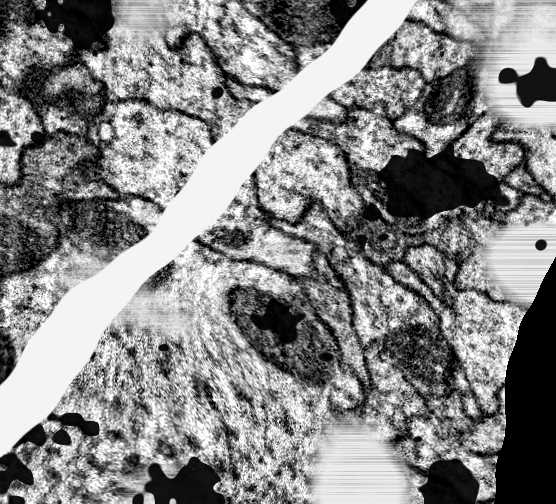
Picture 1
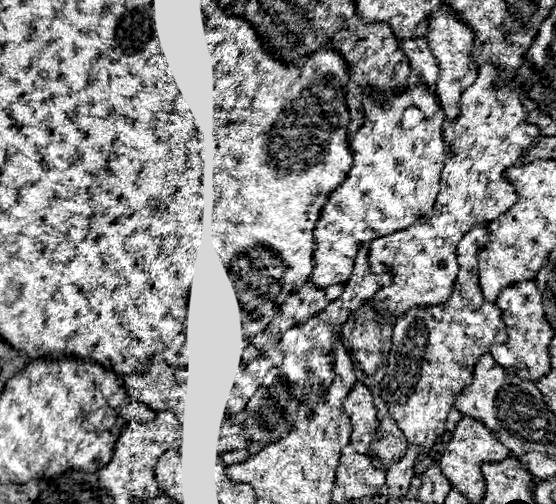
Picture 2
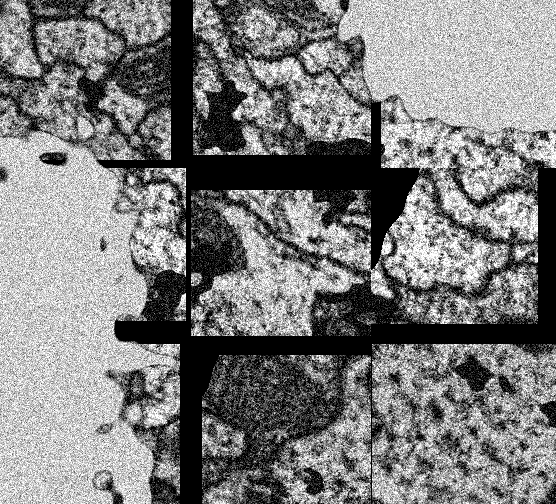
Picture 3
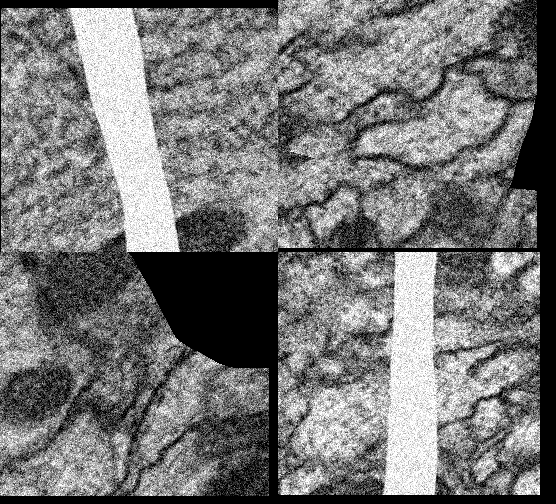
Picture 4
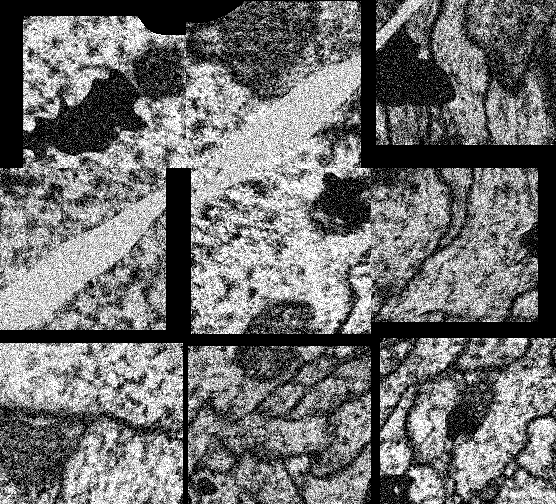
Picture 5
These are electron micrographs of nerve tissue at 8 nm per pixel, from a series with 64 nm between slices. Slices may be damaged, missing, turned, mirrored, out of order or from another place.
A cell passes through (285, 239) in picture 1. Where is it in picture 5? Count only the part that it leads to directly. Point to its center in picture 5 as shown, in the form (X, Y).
(404, 222)

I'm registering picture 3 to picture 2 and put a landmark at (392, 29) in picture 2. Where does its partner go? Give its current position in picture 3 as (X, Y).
(503, 273)

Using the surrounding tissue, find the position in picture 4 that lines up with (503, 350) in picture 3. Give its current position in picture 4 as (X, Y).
(111, 226)

